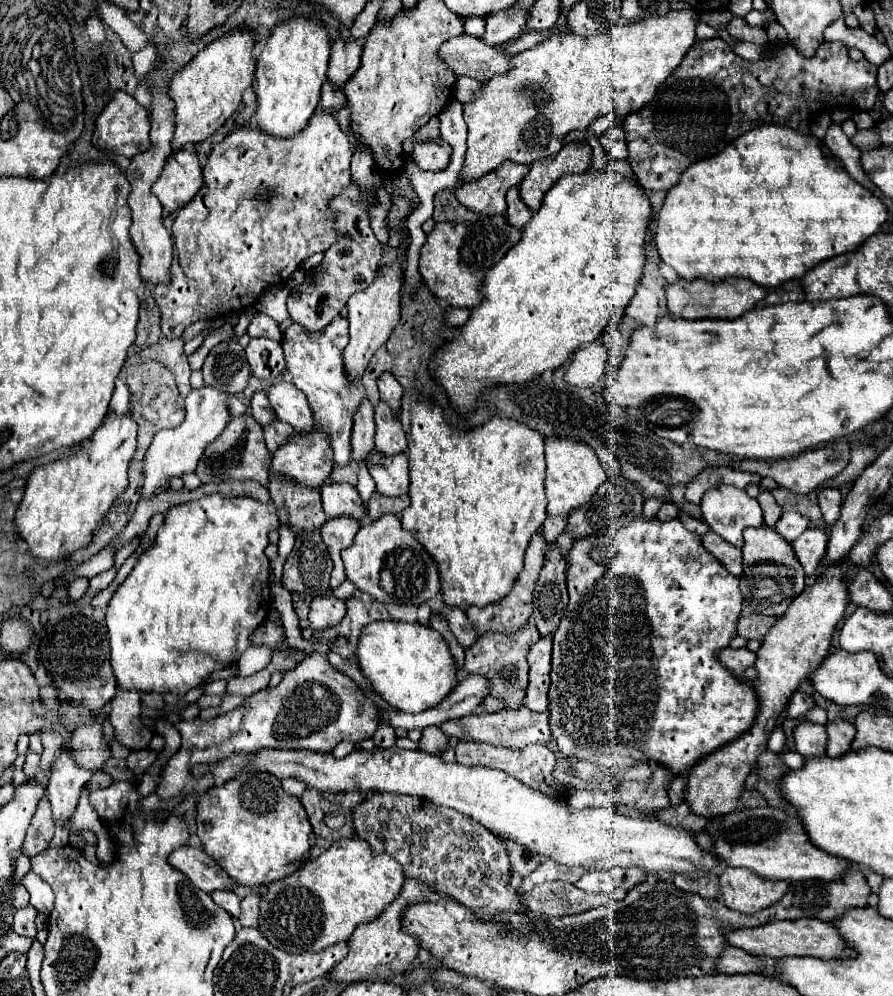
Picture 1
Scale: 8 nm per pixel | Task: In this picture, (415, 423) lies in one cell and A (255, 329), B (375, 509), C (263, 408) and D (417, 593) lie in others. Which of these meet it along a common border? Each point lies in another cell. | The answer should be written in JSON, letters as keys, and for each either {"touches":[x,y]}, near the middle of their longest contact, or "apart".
{"A":"apart","B":{"touches":[407,506]},"C":"apart","D":{"touches":[425,549]}}

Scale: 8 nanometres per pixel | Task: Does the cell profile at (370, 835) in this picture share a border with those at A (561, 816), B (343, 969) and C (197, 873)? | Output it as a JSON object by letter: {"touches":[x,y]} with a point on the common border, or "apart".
{"A":{"touches":[442,806]},"B":{"touches":[424,881]},"C":"apart"}

